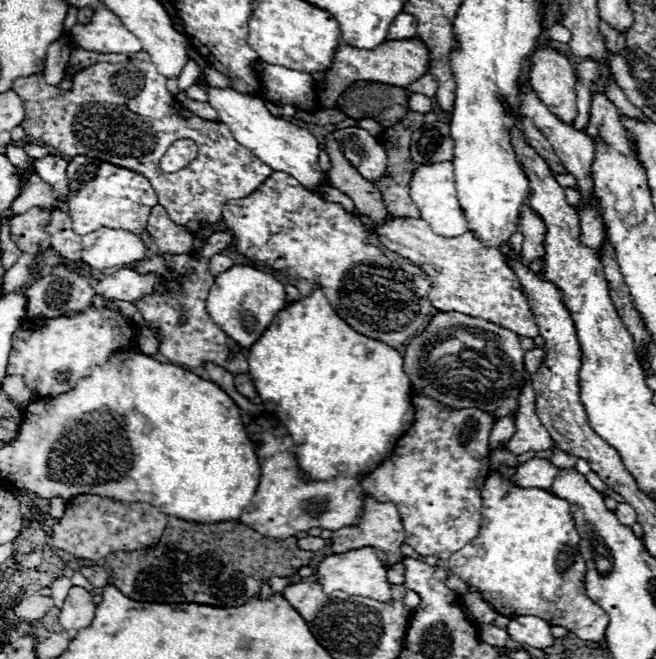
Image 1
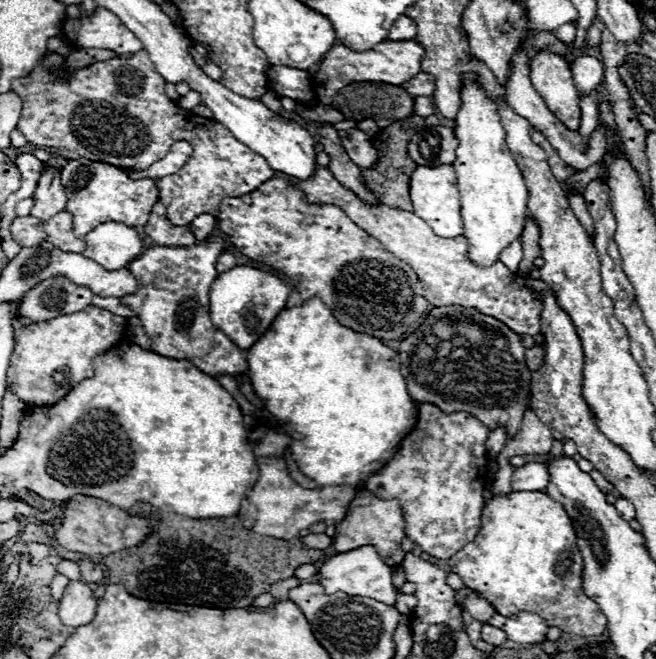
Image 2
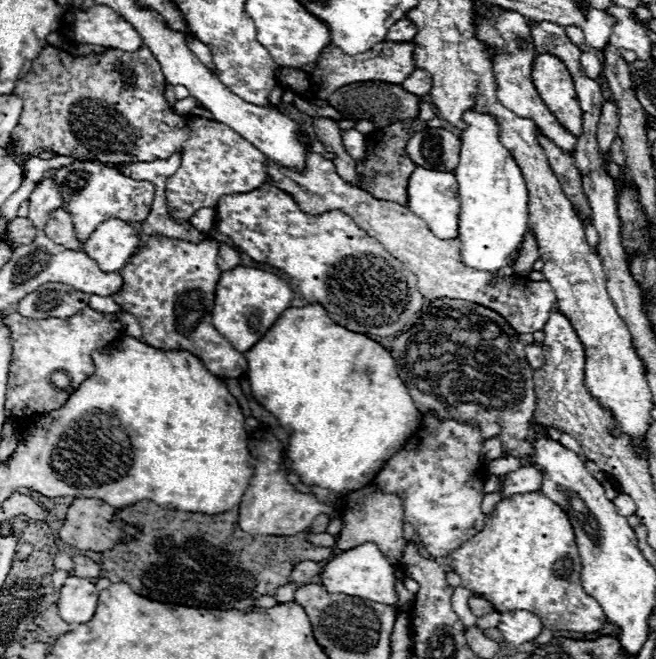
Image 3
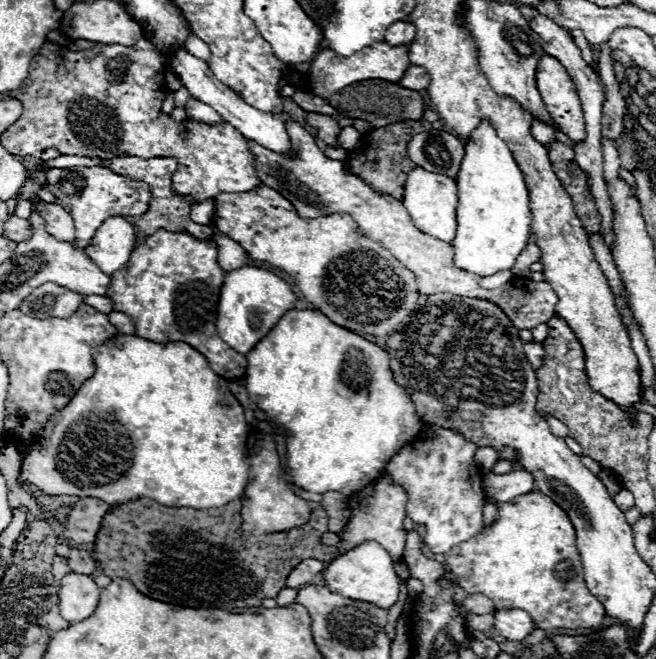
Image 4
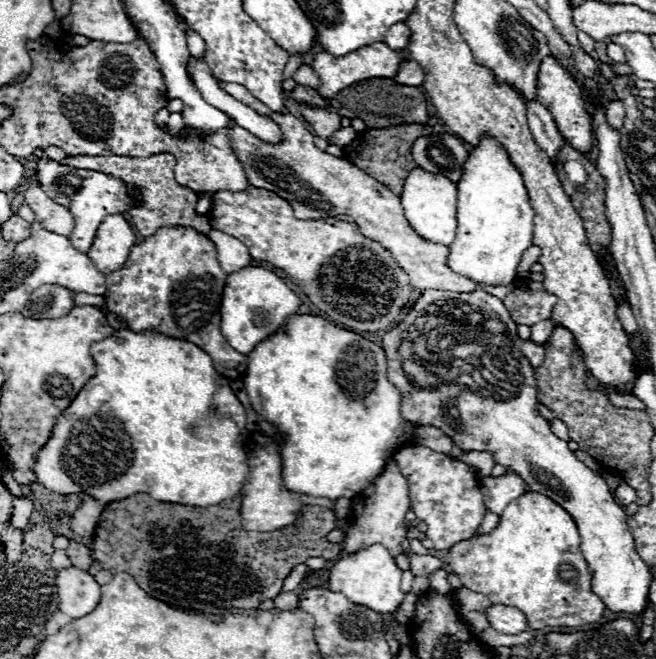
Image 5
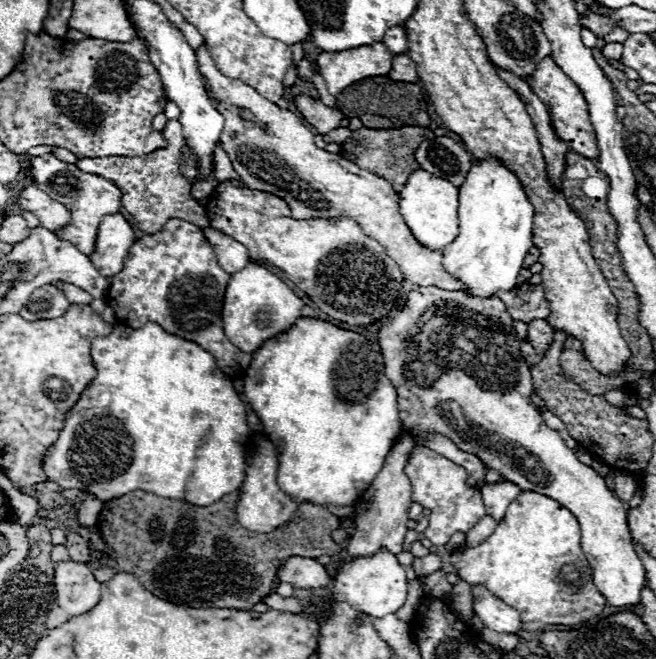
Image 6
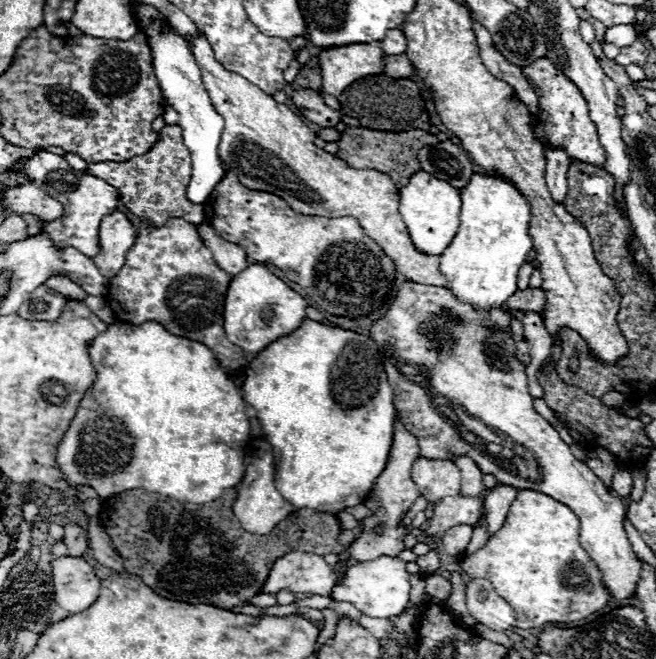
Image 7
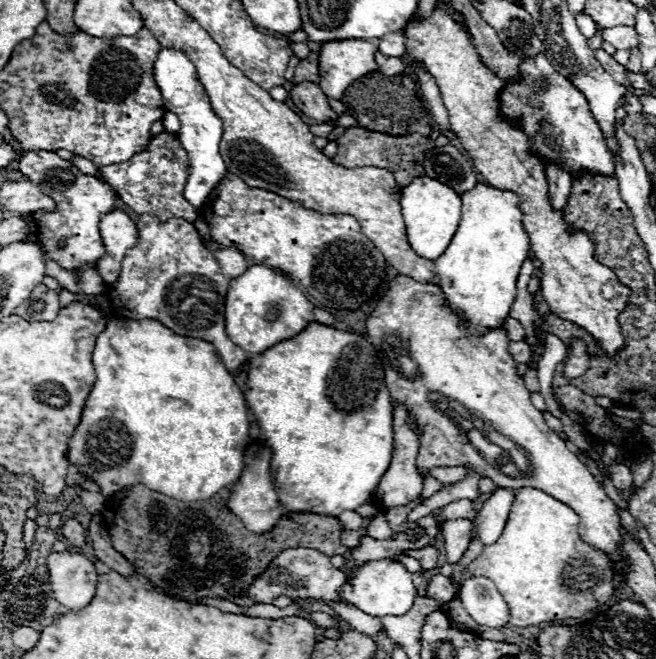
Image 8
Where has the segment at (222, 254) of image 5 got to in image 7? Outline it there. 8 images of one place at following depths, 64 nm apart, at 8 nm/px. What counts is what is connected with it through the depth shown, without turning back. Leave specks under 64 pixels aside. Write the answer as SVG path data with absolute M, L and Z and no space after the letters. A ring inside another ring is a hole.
M200 224L198 232L202 234L202 240L206 242L206 246L210 246L210 250L212 250L218 266L222 266L222 270L226 270L228 274L234 276L248 266L246 250L240 248L238 244L232 244L232 242L220 238L212 226Z

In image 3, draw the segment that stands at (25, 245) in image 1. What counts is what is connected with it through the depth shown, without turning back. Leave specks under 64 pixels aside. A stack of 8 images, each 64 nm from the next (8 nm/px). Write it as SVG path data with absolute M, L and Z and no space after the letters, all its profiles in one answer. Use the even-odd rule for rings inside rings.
M14 218L8 224L8 234L16 244L32 244L36 238L36 228L28 218Z

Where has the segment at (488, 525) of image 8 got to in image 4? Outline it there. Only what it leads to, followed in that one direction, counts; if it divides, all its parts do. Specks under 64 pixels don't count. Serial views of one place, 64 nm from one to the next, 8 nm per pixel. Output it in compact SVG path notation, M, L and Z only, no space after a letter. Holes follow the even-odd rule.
M514 470L510 474L502 474L502 476L488 472L484 476L482 490L484 490L486 498L494 500L496 504L502 504L502 502L510 502L516 496L534 492L536 488L534 488L534 476L530 472Z

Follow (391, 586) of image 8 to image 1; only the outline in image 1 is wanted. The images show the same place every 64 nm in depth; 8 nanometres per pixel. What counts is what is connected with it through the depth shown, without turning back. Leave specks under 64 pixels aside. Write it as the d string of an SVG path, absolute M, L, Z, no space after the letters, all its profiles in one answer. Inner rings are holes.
M362 548L362 550L354 550L346 554L332 554L324 558L316 568L316 576L318 576L318 584L322 584L326 594L334 590L342 590L346 594L358 594L358 596L380 600L380 602L390 600L390 584L386 578L386 566L378 560L376 552L370 548Z

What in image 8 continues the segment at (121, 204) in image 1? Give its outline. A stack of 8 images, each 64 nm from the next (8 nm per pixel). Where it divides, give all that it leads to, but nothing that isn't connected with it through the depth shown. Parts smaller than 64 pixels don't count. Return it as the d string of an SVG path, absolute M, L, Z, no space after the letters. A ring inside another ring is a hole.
M46 150L22 154L18 162L18 170L56 202L56 212L34 214L36 234L44 242L50 258L56 260L64 270L74 270L76 266L96 262L104 252L102 240L98 236L98 222L100 222L100 214L108 214L114 210L114 202L118 198L114 188L94 176L82 174L68 160L62 160L58 154Z

